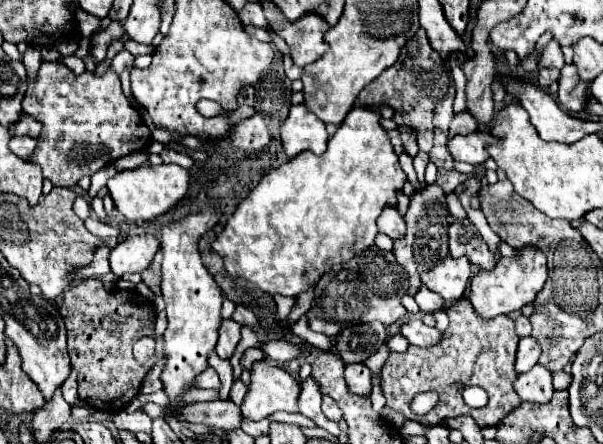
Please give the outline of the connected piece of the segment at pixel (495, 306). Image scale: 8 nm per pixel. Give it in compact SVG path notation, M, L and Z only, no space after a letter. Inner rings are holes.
M520 249L520 259L502 259L492 271L480 271L470 283L468 301L472 303L474 311L484 319L494 319L498 315L508 315L512 311L522 309L524 305L532 303L536 295L542 291L548 271L546 271L546 257L538 253L538 249Z

